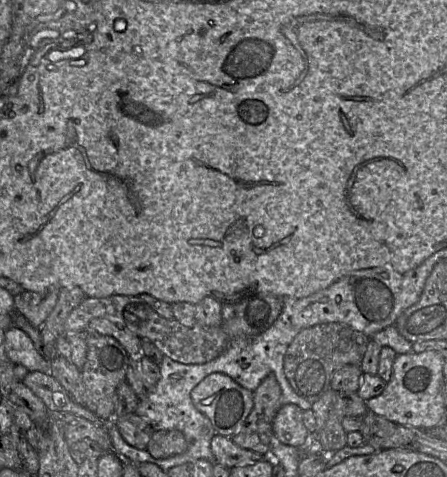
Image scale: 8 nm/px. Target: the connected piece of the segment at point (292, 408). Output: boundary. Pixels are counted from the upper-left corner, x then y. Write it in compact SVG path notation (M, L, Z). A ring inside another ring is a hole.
M295 404L282 405L273 419L273 433L288 446L304 449L311 440L303 421L303 410Z

